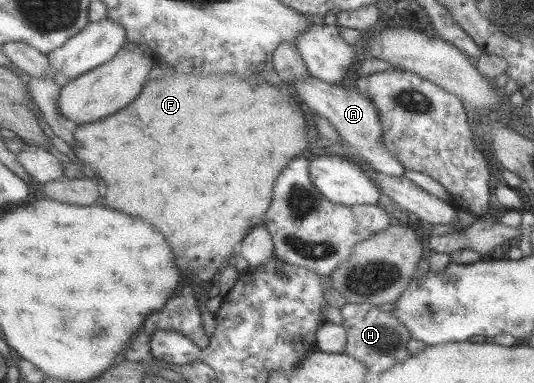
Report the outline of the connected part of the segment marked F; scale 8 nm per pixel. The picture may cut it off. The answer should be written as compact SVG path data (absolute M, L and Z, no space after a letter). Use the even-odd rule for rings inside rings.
M176 72L173 76L167 76L161 80L150 80L138 99L113 116L78 126L75 131L75 143L71 146L76 157L71 161L78 166L79 170L83 171L82 169L89 167L101 177L104 185L104 197L100 199L100 202L103 206L107 205L107 208L111 209L111 205L113 205L113 209L117 209L121 213L131 211L133 217L141 217L147 223L159 227L159 231L167 237L167 241L171 241L174 259L184 259L184 265L189 265L192 273L205 281L211 281L217 273L223 271L223 267L227 265L232 255L238 254L239 247L246 235L249 235L257 226L266 223L266 215L271 209L276 181L287 169L290 161L295 157L307 156L310 153L307 151L307 149L311 149L308 145L309 139L307 139L307 124L309 124L309 119L307 120L303 115L303 103L297 101L294 93L289 88L273 86L263 76L243 79L233 73L217 76L207 73Z

